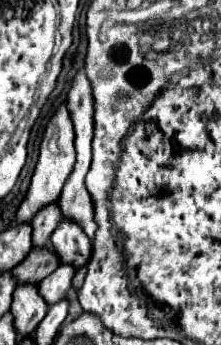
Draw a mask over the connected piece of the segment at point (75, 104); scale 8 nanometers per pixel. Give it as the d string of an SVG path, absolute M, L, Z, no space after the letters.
M79 71L75 75L67 109L73 121L75 135L93 135L93 99L89 93L89 79L85 71Z

